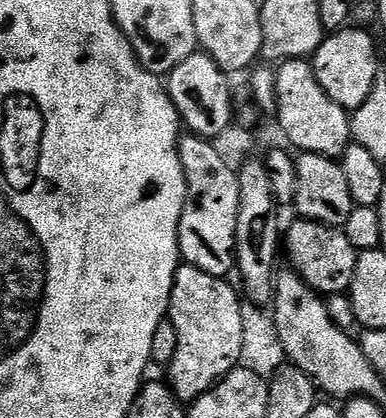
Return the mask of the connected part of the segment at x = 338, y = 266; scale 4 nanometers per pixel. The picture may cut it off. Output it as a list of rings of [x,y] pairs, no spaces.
[[[296,220],[283,235],[282,250],[285,255],[288,253],[287,265],[317,294],[329,296],[343,290],[345,293],[351,287],[358,252],[350,240],[346,240],[343,229],[324,226],[321,222]]]

